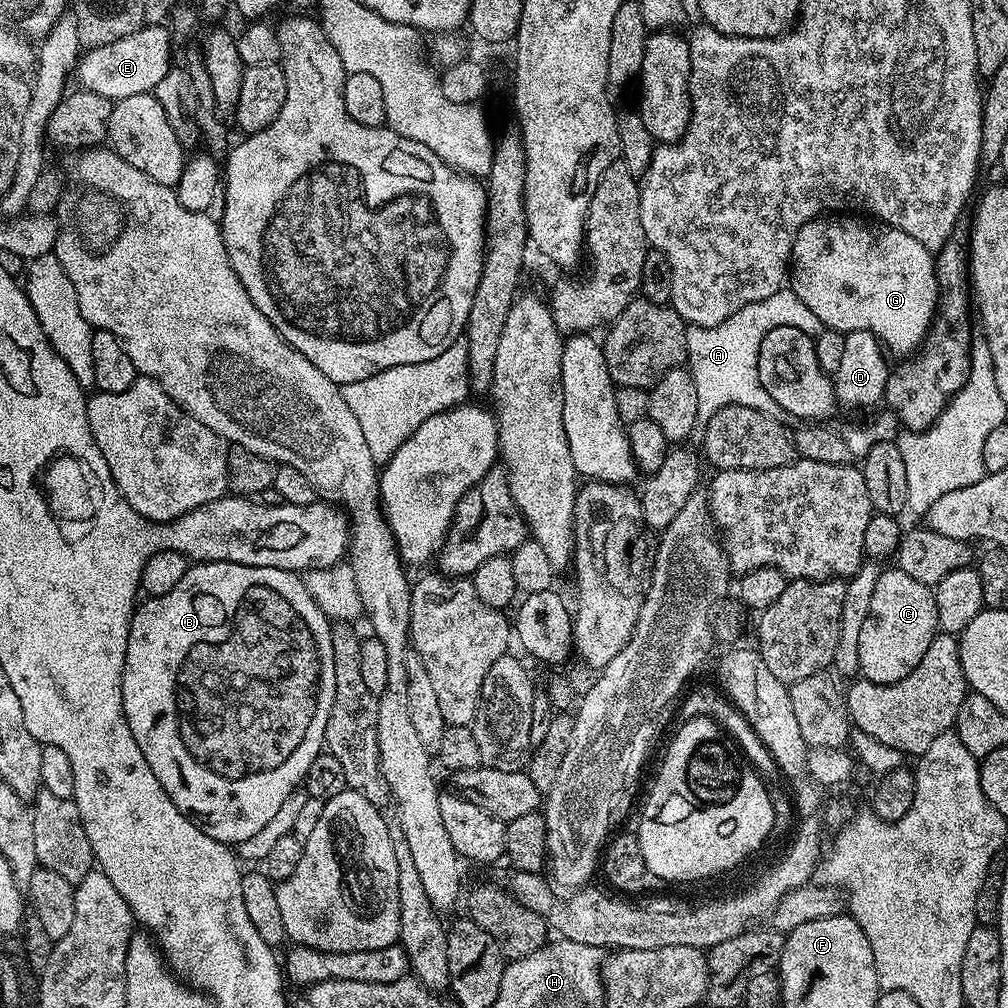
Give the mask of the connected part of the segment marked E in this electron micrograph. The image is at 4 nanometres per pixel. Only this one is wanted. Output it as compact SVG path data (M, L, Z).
M148 24L126 38L89 47L79 57L74 69L74 76L80 79L79 87L96 95L104 95L113 102L134 94L151 93L158 86L162 74L166 74L173 63L172 40L167 31L167 27L159 24Z

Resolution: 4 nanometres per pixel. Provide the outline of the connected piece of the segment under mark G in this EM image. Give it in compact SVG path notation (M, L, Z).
M821 214L800 227L792 247L790 290L818 314L825 328L845 334L872 332L889 353L897 352L900 358L915 353L923 344L941 294L933 252L902 230L856 214Z

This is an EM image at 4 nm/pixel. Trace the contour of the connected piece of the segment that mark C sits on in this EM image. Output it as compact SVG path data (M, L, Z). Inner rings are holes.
M899 566L881 571L878 586L870 598L870 614L858 634L859 675L875 684L893 684L918 662L930 647L938 631L938 610L936 593L929 585L910 578Z

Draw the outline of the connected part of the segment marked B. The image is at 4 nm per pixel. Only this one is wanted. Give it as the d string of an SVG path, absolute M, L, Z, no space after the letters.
M209 560L193 563L182 582L178 582L170 594L153 596L145 601L132 613L124 672L120 676L126 722L130 722L138 750L146 754L146 762L150 762L150 770L154 770L154 778L158 778L158 782L162 782L162 790L170 794L170 802L174 802L174 806L194 820L210 838L229 846L239 846L254 838L262 826L270 824L275 816L280 815L282 804L293 799L294 793L305 783L311 764L325 747L326 722L334 702L333 621L316 607L305 581L297 573L281 572L278 568L242 566L234 562Z

